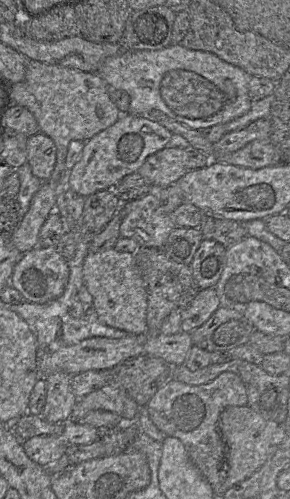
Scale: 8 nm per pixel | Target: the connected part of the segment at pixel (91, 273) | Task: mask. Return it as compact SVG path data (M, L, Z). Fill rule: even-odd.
M108 249L89 252L83 263L84 286L93 297L93 308L101 323L139 335L148 331L147 292L135 254Z

